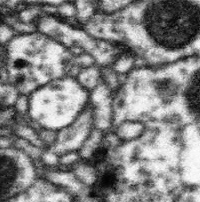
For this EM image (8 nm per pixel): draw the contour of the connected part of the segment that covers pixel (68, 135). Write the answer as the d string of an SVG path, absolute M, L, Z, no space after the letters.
M87 100L73 122L57 131L54 151L58 155L63 155L68 151L77 151L83 146L83 142L91 136L95 123L92 100Z

